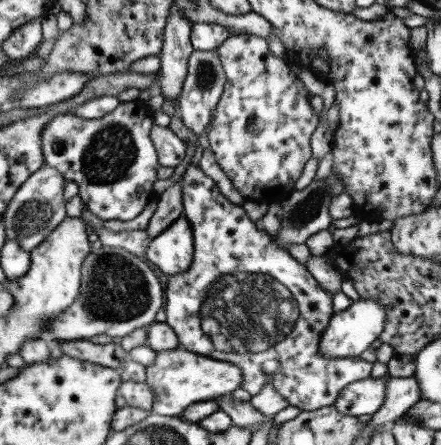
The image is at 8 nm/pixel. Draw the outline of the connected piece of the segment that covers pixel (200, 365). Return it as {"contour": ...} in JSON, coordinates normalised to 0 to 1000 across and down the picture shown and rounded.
{"contour":[[[415,780],[356,789],[351,813],[331,825],[331,836],[329,861],[342,872],[349,892],[345,924],[379,937],[408,937],[426,910],[449,901],[515,890],[546,872],[553,854],[553,838],[537,818],[438,793]]]}

